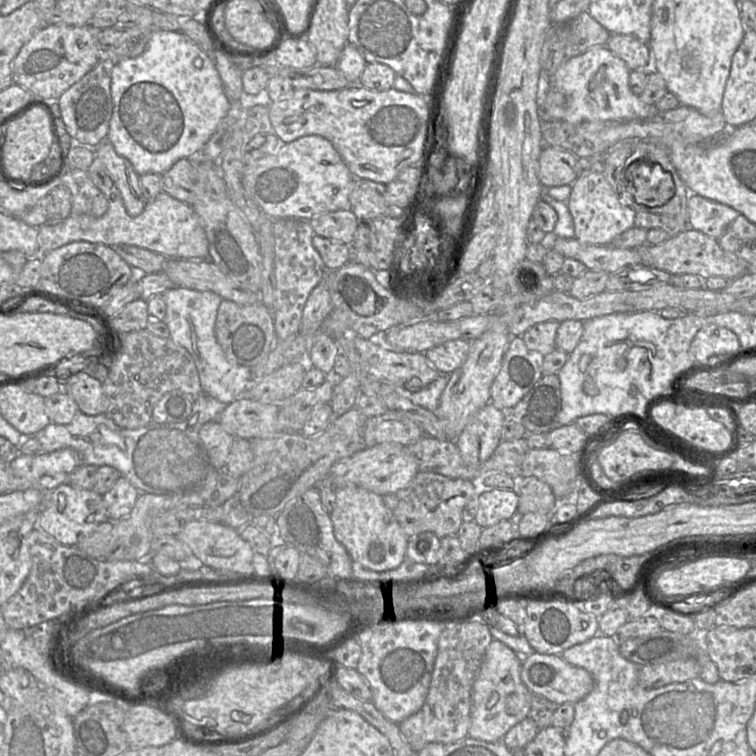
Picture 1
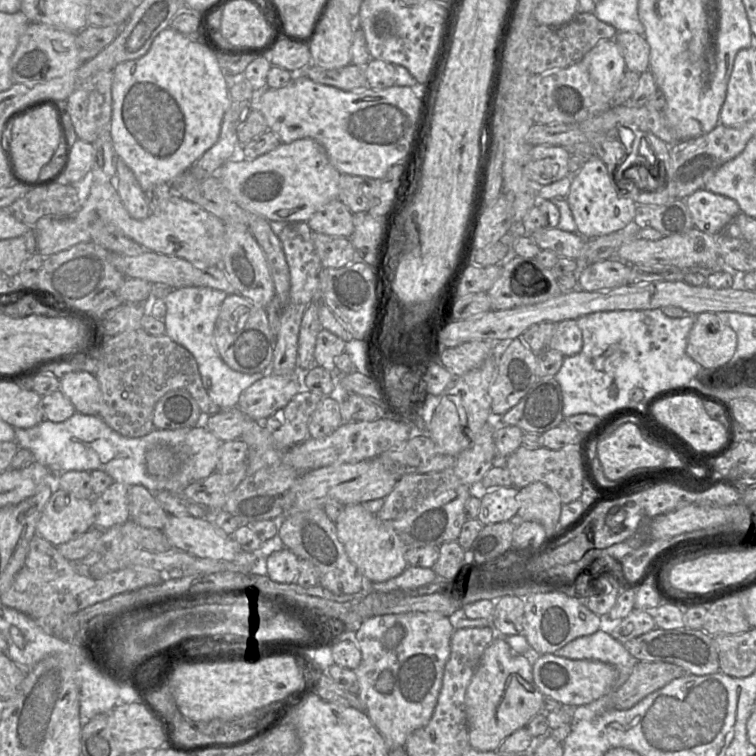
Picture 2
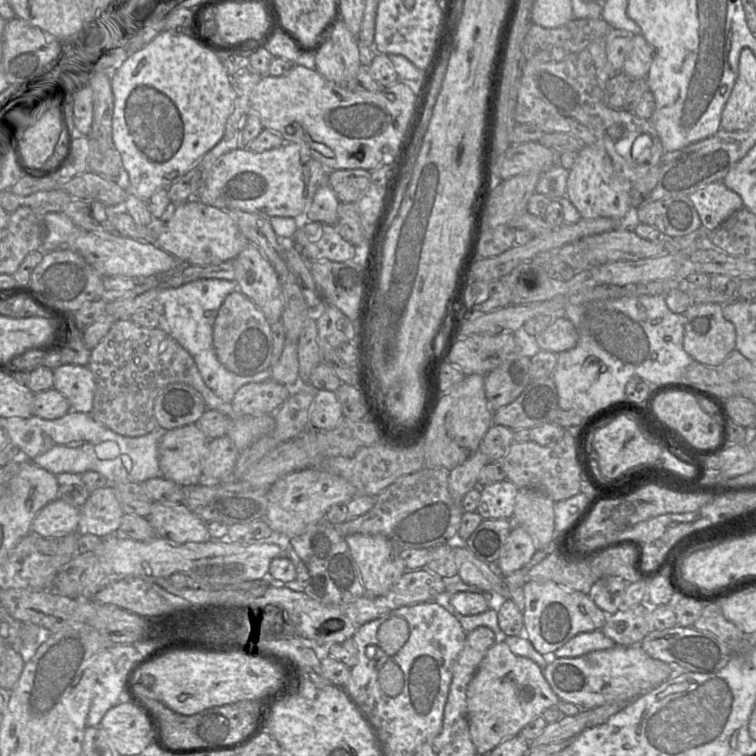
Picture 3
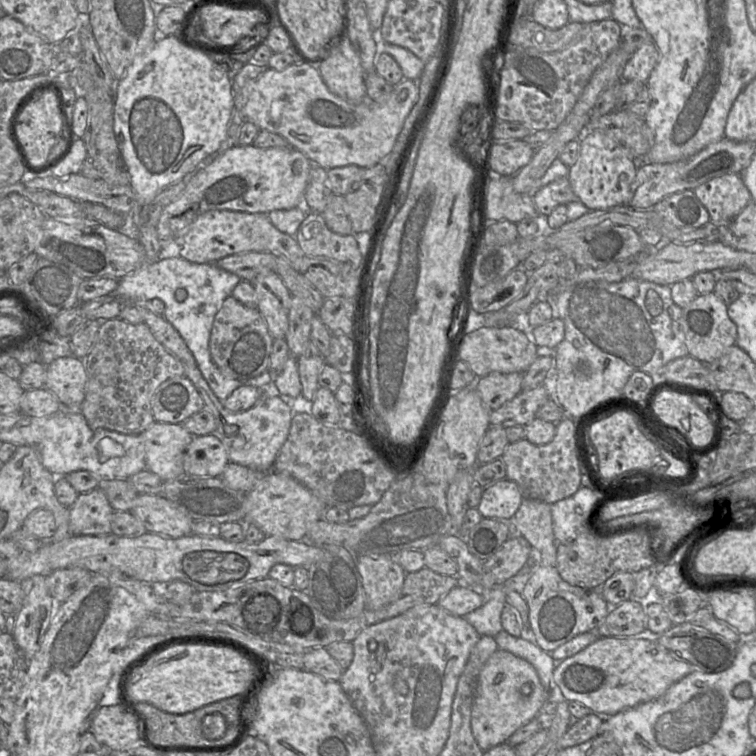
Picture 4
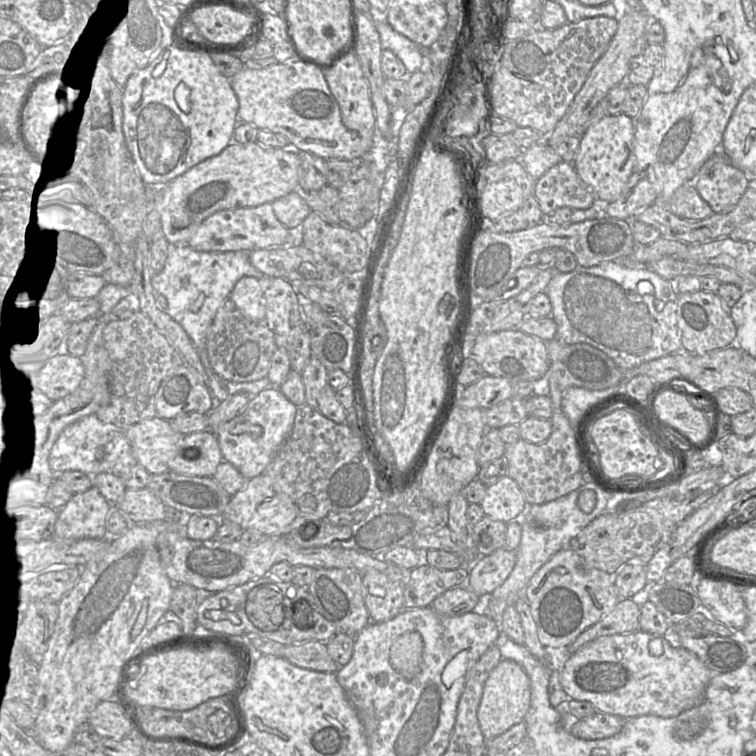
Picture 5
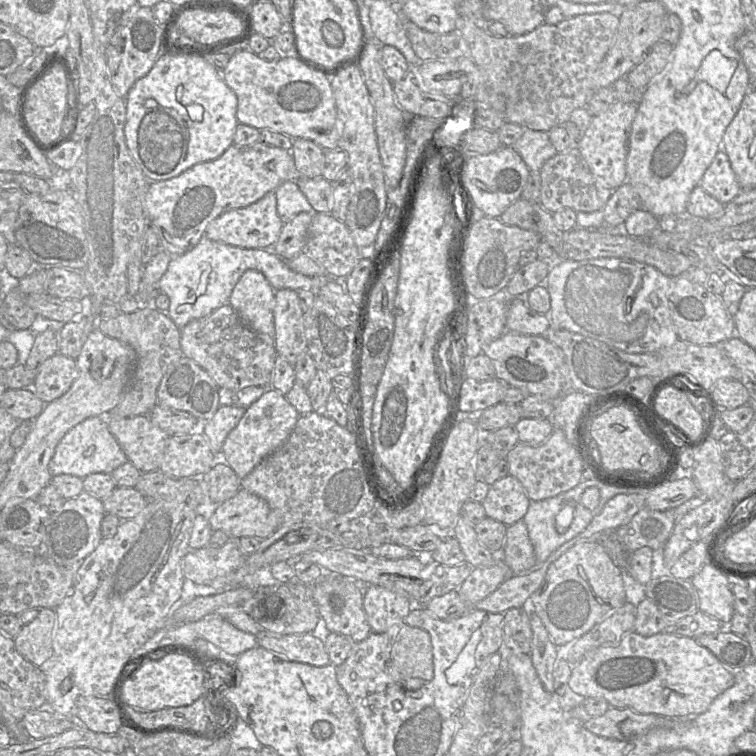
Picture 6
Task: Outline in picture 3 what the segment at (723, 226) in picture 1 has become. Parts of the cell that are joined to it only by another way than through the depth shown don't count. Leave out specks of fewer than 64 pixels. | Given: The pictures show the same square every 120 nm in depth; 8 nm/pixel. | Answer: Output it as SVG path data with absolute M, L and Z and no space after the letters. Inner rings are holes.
M722 181L713 182L689 195L704 232L713 233L743 207L741 197Z

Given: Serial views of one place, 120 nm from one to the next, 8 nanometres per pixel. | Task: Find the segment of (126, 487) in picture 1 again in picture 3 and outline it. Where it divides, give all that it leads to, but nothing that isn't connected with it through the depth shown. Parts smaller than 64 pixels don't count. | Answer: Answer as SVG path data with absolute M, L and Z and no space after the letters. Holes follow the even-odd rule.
M113 484L90 493L80 507L78 535L108 537L116 534L124 516L114 492Z

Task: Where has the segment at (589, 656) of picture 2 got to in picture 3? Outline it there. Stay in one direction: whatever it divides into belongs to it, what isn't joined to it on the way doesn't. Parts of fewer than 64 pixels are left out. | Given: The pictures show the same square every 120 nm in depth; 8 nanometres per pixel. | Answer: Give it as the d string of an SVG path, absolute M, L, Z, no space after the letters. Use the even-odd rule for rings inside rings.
M601 630L579 633L554 652L557 658L579 657L592 651L606 650L616 643Z

